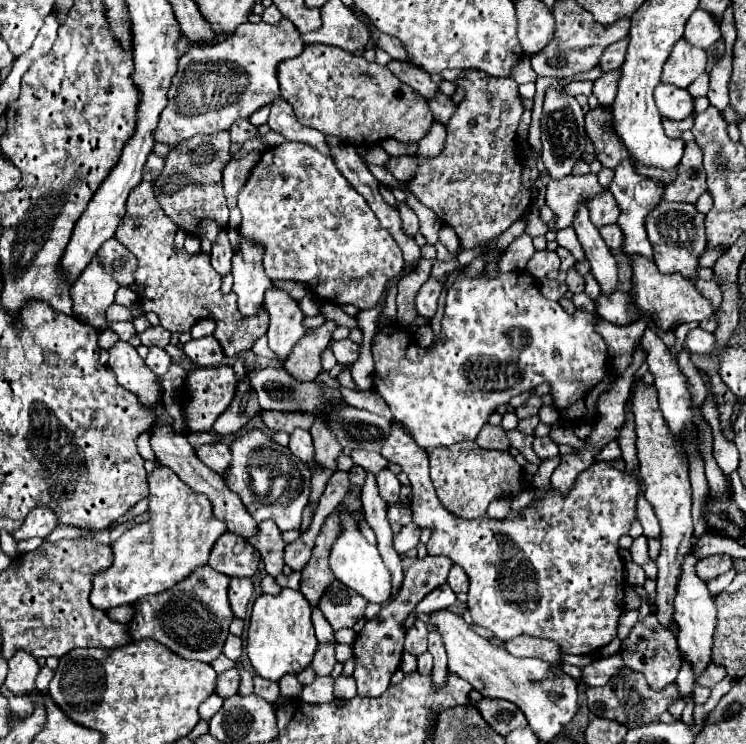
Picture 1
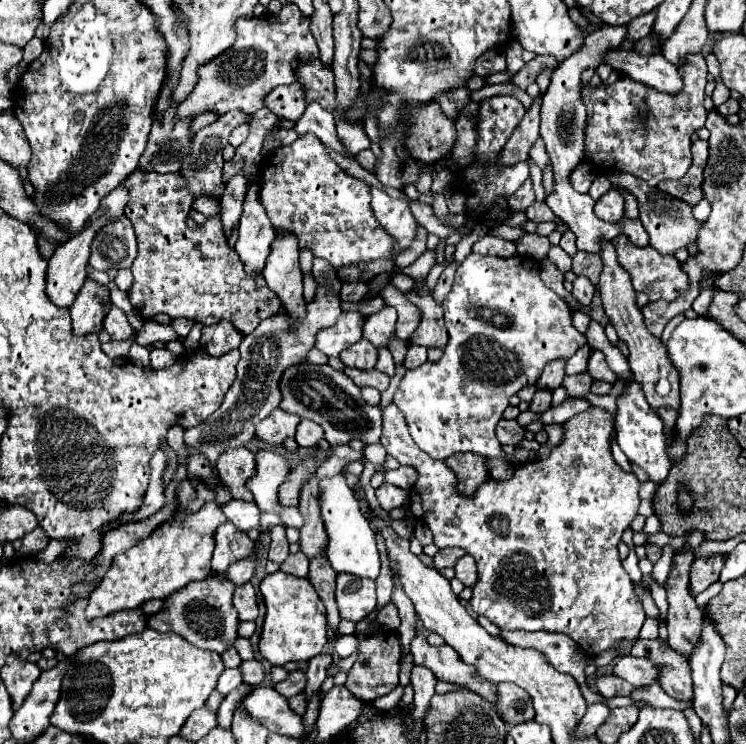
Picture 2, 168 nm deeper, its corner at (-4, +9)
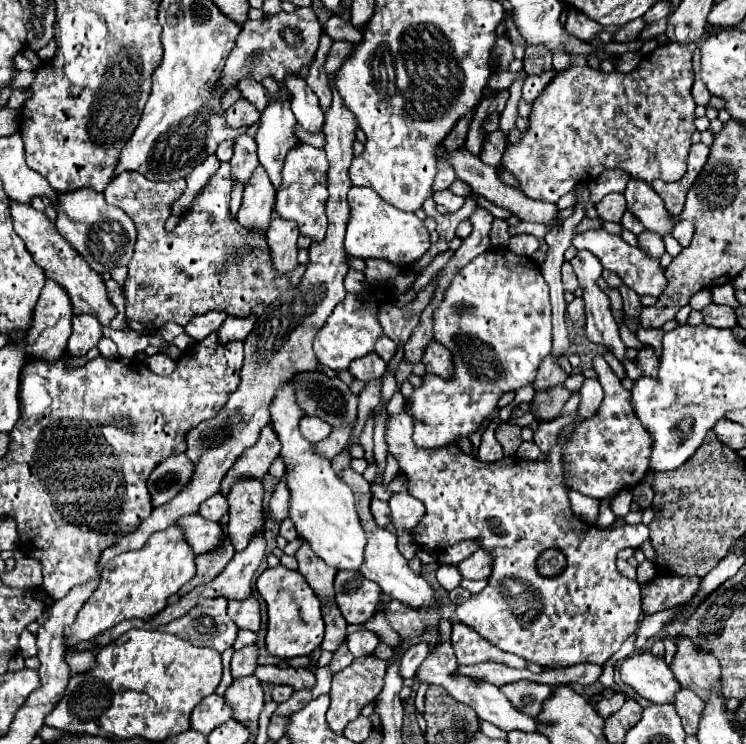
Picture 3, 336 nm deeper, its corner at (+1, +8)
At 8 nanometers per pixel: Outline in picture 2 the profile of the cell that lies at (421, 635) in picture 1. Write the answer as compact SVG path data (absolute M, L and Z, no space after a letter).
M417 633L411 641L411 653L415 665L429 667L437 679L465 685L469 691L481 695L489 703L495 703L495 685L489 685L483 679L473 679L473 667L465 667L465 663L461 663L459 655L449 645L433 647L427 643L425 635Z

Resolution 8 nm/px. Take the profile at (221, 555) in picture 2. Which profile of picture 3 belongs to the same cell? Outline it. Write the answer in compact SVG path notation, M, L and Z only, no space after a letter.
M198 514L182 516L180 520L176 520L176 524L182 528L184 540L196 554L208 552L208 548L214 548L216 544L220 544L220 540L224 540L222 526L218 522L204 520Z

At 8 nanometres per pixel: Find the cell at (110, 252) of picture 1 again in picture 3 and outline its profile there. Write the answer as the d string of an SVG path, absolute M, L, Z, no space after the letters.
M80 188L76 192L56 192L58 196L58 220L56 220L56 230L60 232L60 236L72 244L72 248L90 264L92 270L96 270L98 274L110 272L116 266L126 266L134 254L134 242L136 242L136 228L134 222L126 216L124 210L120 210L118 206L110 206L104 200L102 192L94 192L92 188Z

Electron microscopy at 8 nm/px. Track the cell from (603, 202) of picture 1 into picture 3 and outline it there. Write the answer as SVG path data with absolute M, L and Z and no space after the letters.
M608 194L598 206L598 216L606 222L620 222L622 214L626 212L626 200L624 194Z

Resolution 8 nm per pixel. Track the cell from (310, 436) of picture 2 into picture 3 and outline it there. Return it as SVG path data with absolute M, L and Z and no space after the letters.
M304 416L300 420L300 432L312 444L318 444L320 440L324 440L330 434L330 430L332 430L330 424L320 420L318 416Z

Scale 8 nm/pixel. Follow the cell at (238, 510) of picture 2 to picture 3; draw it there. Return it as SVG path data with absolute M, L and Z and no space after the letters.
M216 494L212 498L208 498L204 504L200 504L198 514L206 520L214 520L220 522L220 518L228 512L228 500L222 494Z

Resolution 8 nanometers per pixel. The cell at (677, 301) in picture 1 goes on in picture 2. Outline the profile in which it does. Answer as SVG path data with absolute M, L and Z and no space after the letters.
M619 235L617 239L613 239L613 245L617 249L619 263L631 275L635 291L645 293L649 297L649 301L659 301L659 299L675 301L679 295L683 295L689 289L689 275L681 269L681 263L673 255L661 255L661 253L653 251L653 247L649 247L649 245L637 247L637 245L629 243L629 239L625 239L625 235Z

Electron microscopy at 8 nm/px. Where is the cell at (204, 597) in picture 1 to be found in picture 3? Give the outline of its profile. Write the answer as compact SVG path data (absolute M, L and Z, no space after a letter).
M204 600L188 614L178 620L172 620L166 626L160 626L160 632L176 634L182 640L188 640L194 646L212 646L218 652L230 648L236 640L236 624L226 614L228 600Z

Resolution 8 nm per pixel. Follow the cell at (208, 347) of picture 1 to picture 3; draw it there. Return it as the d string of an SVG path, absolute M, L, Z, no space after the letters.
M228 316L228 320L220 326L220 342L228 342L228 340L244 340L252 328L254 328L254 322L256 322L258 316L244 316L244 318L238 318L238 316Z

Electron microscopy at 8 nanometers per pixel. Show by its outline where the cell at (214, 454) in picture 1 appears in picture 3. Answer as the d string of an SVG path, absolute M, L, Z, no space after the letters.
M240 480L236 488L228 494L230 504L230 540L236 552L242 552L250 540L264 532L264 508L262 508L264 488L258 480Z

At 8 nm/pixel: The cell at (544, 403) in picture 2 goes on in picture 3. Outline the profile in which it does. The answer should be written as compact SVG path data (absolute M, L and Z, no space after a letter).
M548 354L546 360L542 360L540 368L538 368L538 376L534 380L534 388L536 390L544 390L556 384L562 384L568 378L568 372L564 372L564 368L558 364L556 356Z

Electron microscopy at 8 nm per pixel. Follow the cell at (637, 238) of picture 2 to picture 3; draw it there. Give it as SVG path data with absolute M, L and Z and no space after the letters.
M648 230L642 232L642 234L638 236L638 242L640 242L640 248L642 248L644 252L648 252L648 256L652 256L652 258L660 258L660 256L666 252L662 236L656 234L656 232L648 232Z

